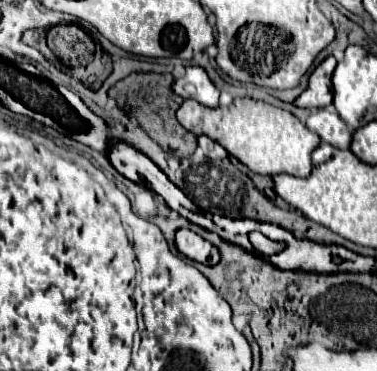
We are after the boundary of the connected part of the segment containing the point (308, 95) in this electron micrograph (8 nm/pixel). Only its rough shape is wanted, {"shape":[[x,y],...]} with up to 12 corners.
{"shape":[[335,57],[321,61],[307,89],[293,101],[297,107],[329,107]]}

